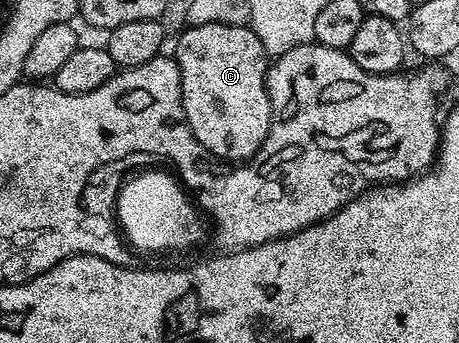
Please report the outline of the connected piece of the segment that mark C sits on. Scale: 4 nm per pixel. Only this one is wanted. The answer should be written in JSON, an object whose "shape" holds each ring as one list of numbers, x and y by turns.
{"shape":[[193,24,183,29,185,32,181,34,180,41,176,44,176,52,174,51,174,59,180,68,180,93,182,94,182,109,183,123,188,125,188,129,194,134,194,138,198,138,198,142,204,147,205,153,209,157,215,158,220,162,248,162,255,156,260,147,264,145,264,140,268,136,268,131,272,125,272,103,268,97,268,89,270,87,270,60,264,51,262,42,255,34,252,33,251,27,245,26,230,26,229,24]]}

